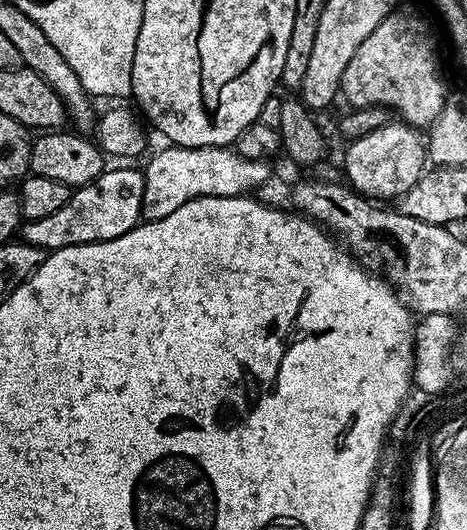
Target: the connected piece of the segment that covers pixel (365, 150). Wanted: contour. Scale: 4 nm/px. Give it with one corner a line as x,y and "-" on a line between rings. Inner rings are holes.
391,122
351,141
344,152
344,172
353,192
373,202
395,201
426,171
426,144
417,129
403,123

